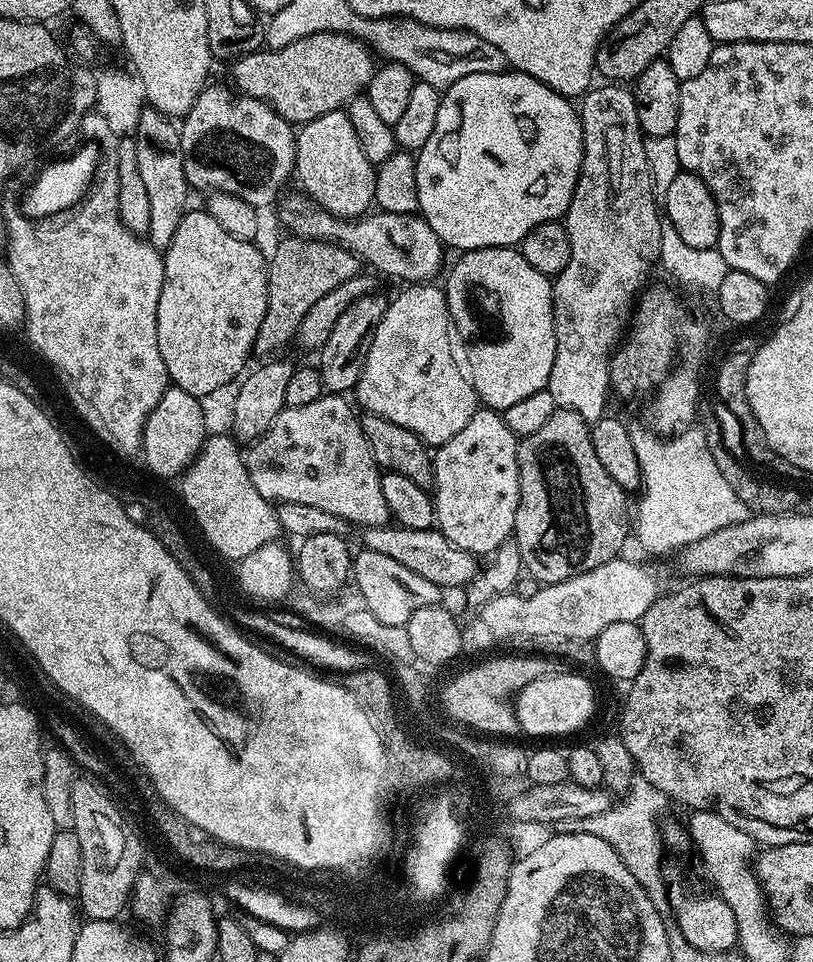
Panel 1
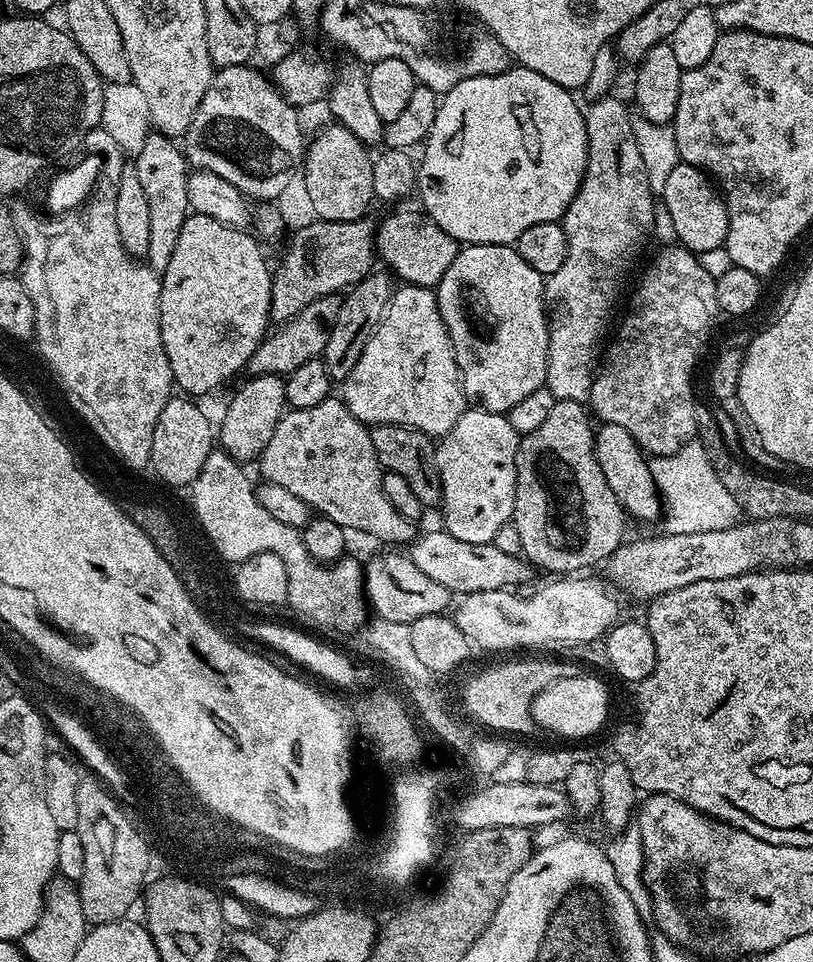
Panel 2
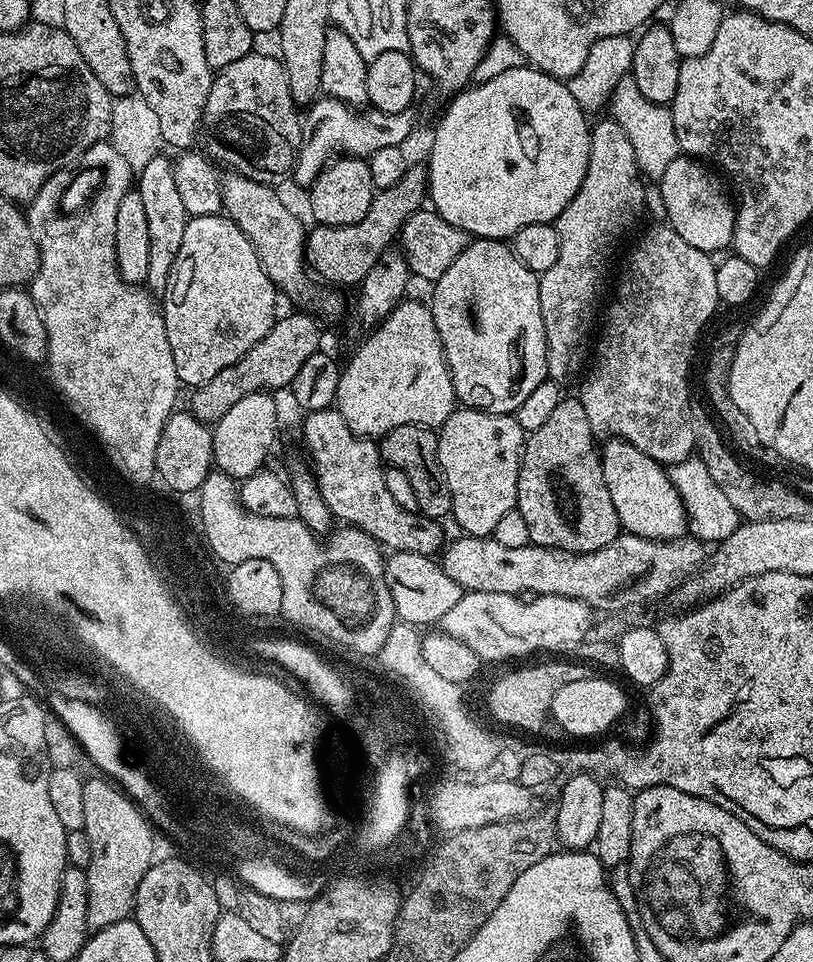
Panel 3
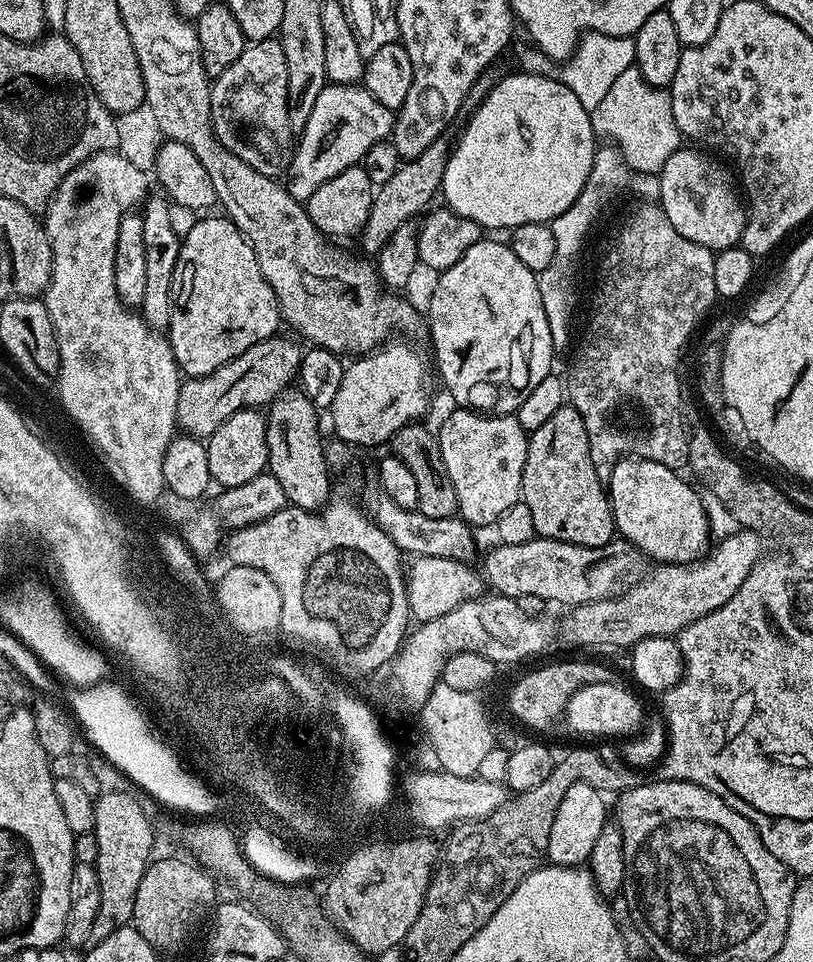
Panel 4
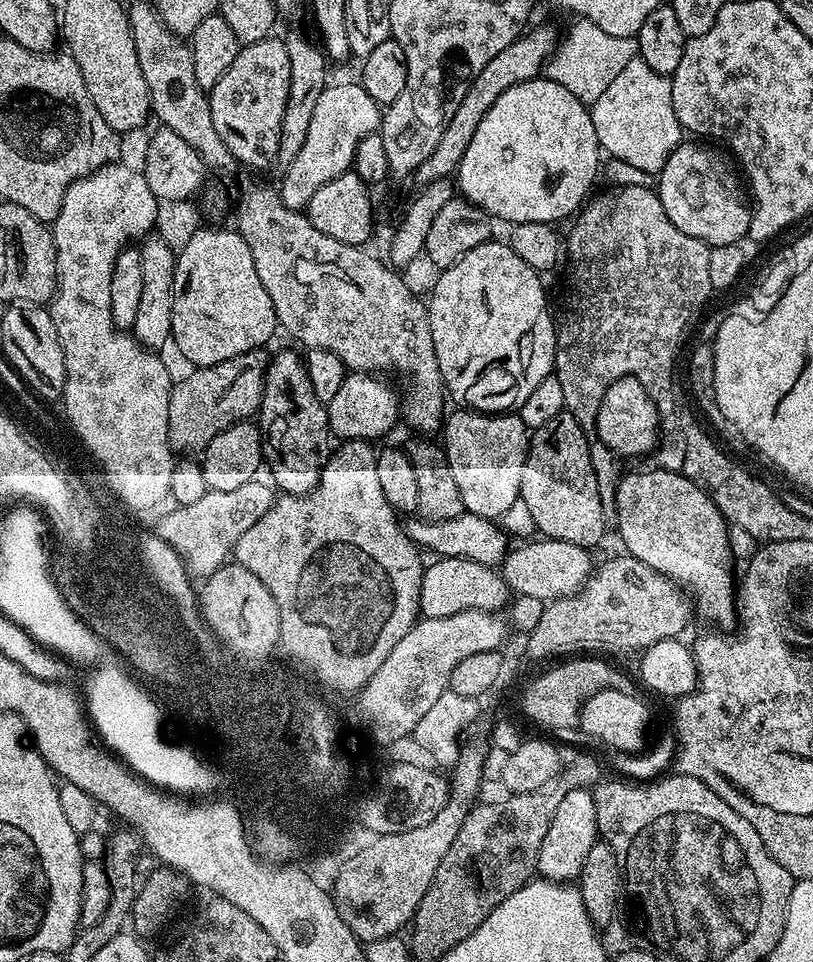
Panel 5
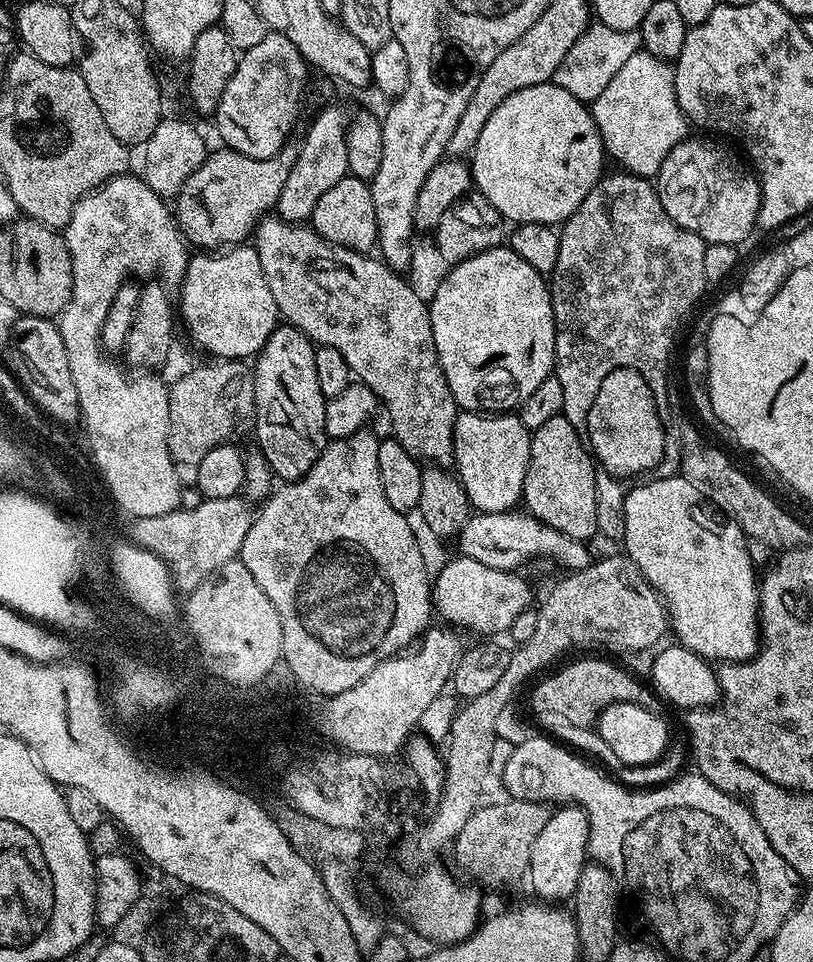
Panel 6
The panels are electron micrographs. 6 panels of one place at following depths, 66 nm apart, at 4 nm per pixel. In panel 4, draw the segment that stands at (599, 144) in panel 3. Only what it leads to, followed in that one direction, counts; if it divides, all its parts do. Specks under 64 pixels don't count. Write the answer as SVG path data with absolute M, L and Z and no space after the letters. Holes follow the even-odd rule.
M615 146L597 147L594 154L594 166L582 194L574 198L570 210L558 214L550 221L554 234L554 262L546 270L538 273L538 294L542 294L542 310L546 310L546 322L550 325L550 338L553 349L560 350L568 344L572 336L572 319L576 316L576 303L580 300L580 260L576 255L584 248L584 239L588 231L596 224L596 219L608 208L611 200L616 200L628 188L630 169L622 158L620 149ZM608 147L608 148L604 148Z

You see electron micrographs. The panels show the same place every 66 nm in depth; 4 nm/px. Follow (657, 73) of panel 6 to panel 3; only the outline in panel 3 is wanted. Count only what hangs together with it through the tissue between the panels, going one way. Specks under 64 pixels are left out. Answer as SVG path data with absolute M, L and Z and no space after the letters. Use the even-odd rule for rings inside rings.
M626 75L613 91L611 108L611 119L616 120L618 126L622 126L622 130L626 130L626 138L630 138L630 146L634 146L634 158L641 173L652 178L666 174L666 166L670 166L670 162L674 162L674 158L681 155L678 134L674 134L671 107L650 102L650 98L646 98L642 90L638 90L638 82L634 82L631 75Z

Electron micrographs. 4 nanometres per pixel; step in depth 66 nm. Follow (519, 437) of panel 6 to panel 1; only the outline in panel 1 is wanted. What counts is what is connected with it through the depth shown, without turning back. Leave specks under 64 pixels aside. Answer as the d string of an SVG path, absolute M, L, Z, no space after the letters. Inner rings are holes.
M481 407L450 442L435 449L435 527L454 546L477 558L494 553L516 527L520 501L517 443L518 437L506 426L503 415Z

